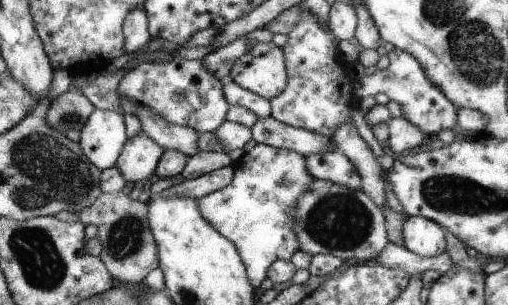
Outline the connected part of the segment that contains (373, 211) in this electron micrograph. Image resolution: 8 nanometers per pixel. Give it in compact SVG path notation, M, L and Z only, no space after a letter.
M314 179L310 191L297 201L294 231L303 252L328 254L348 262L379 259L390 245L385 213L362 189L351 189L330 180Z

